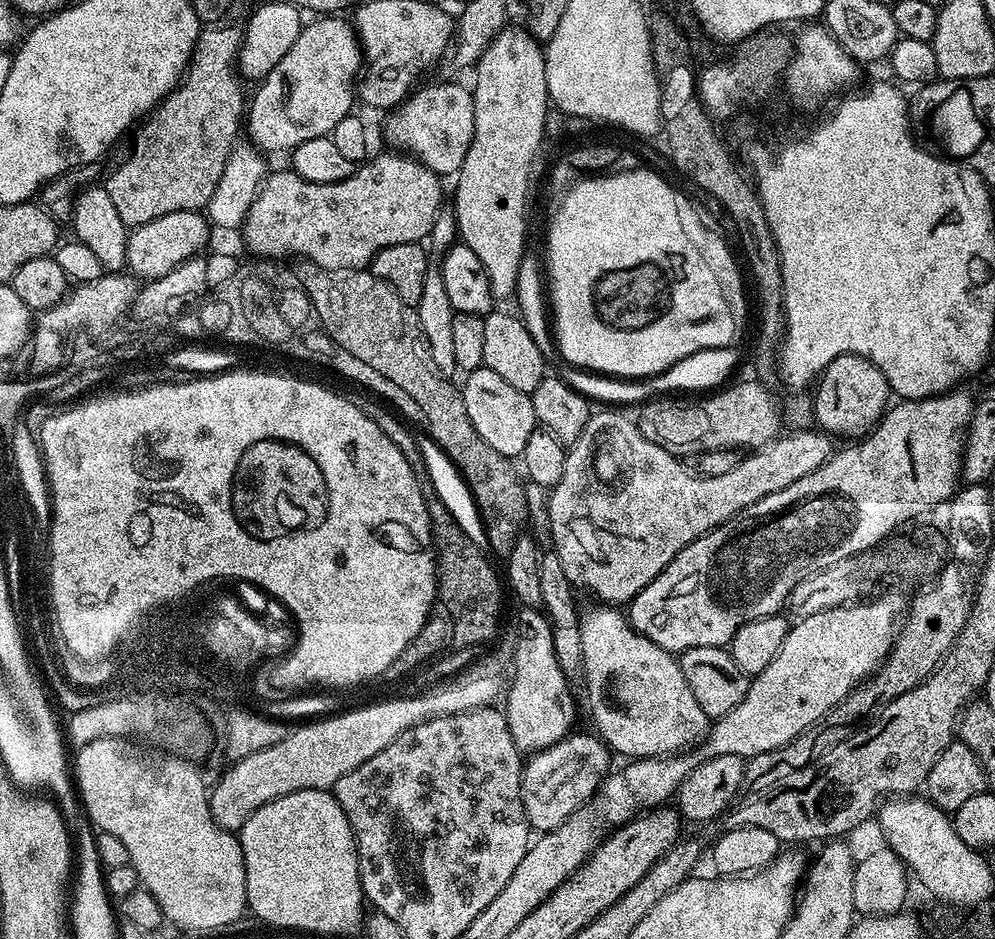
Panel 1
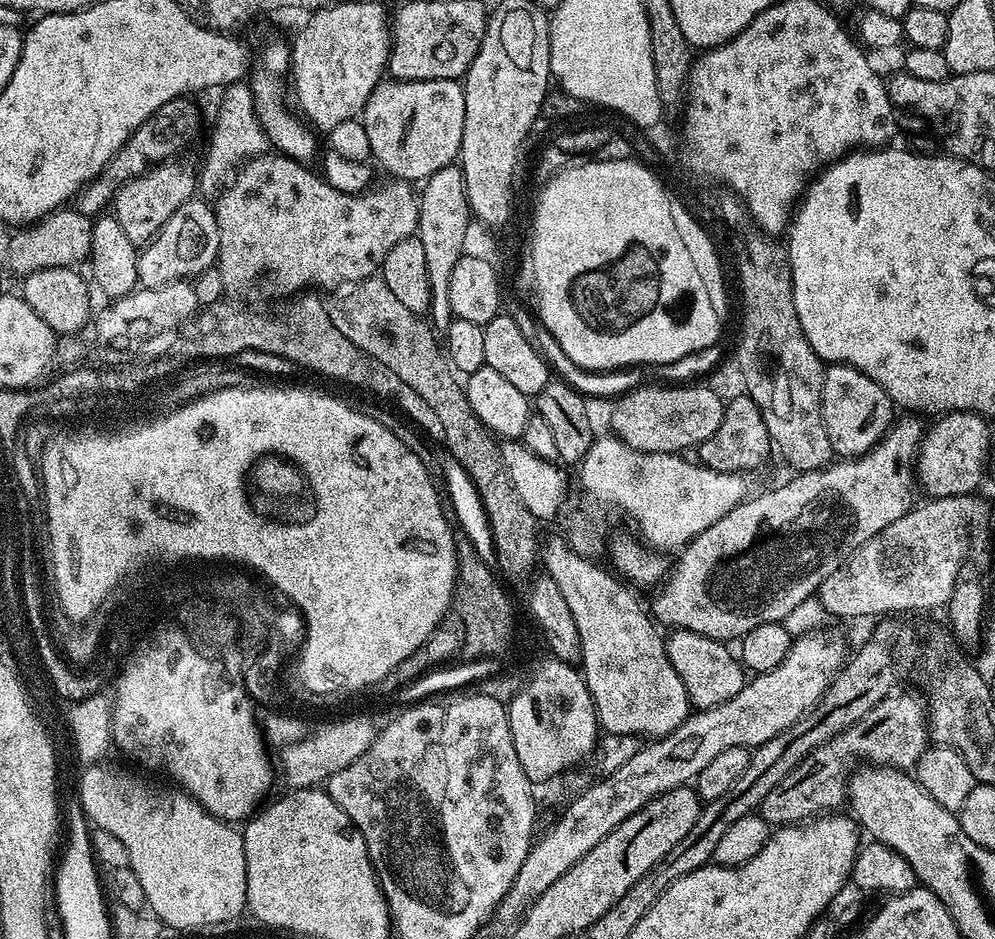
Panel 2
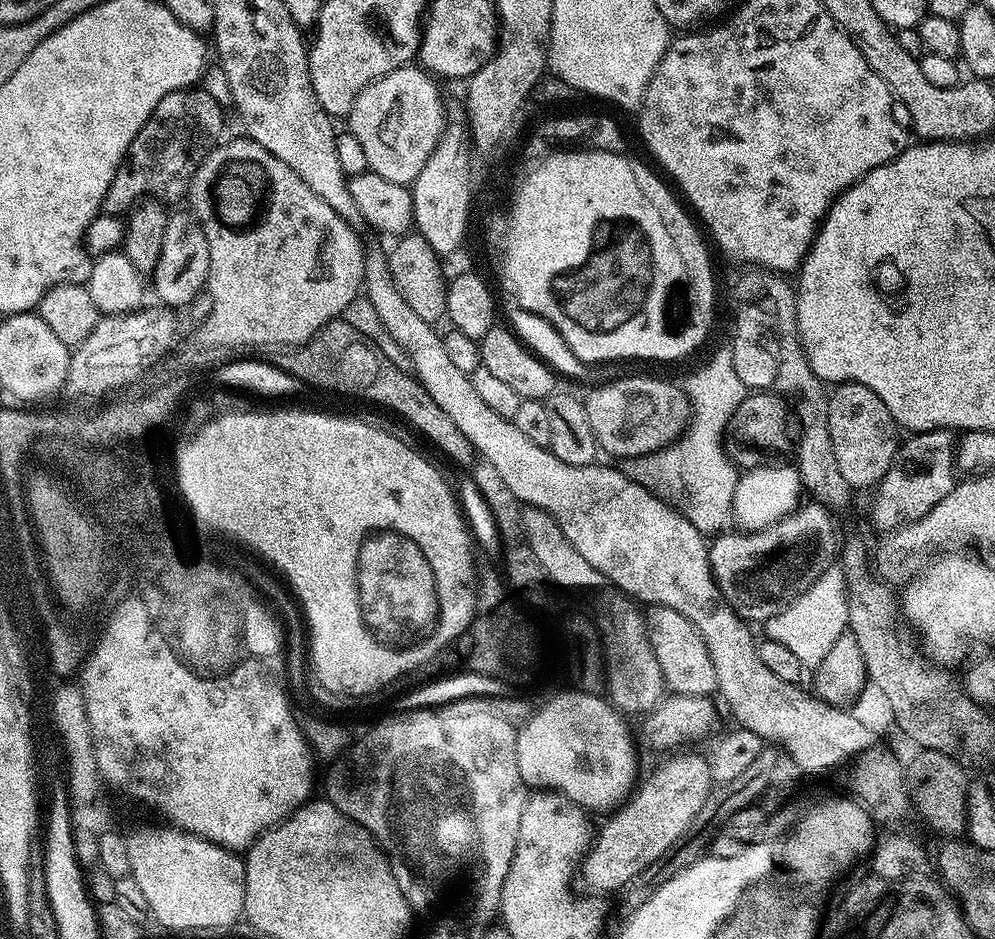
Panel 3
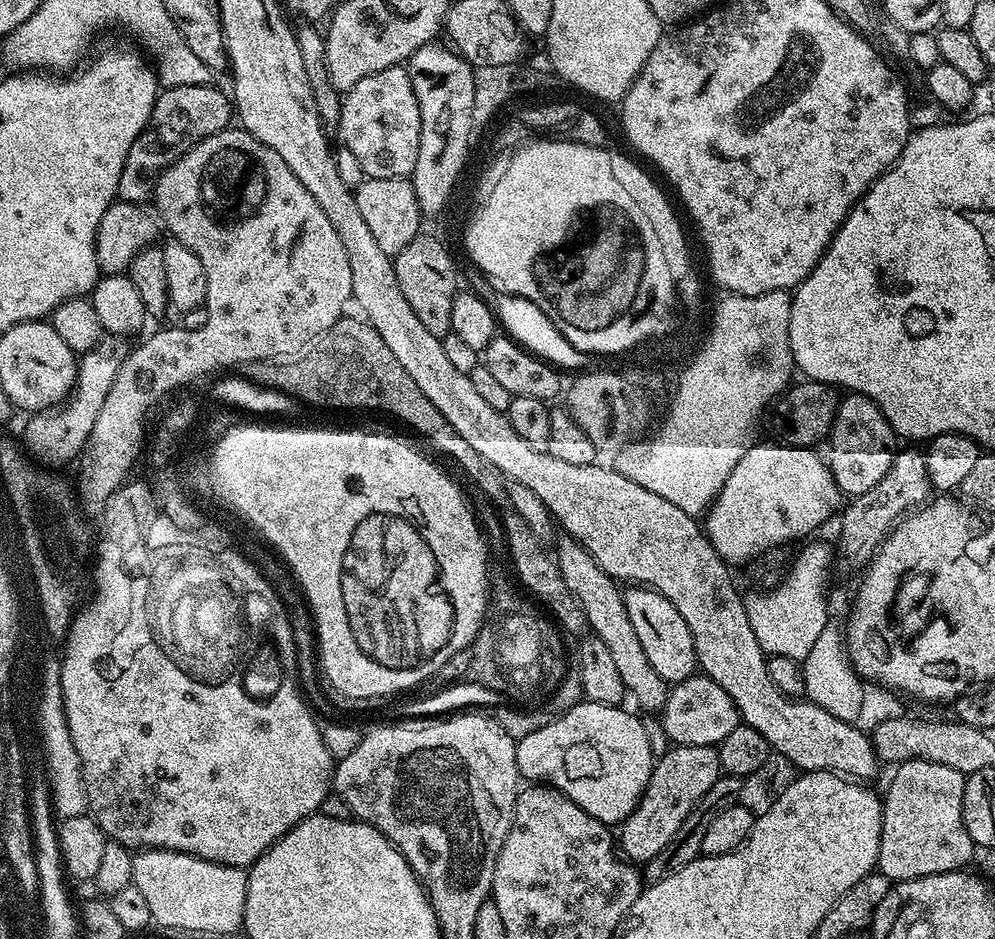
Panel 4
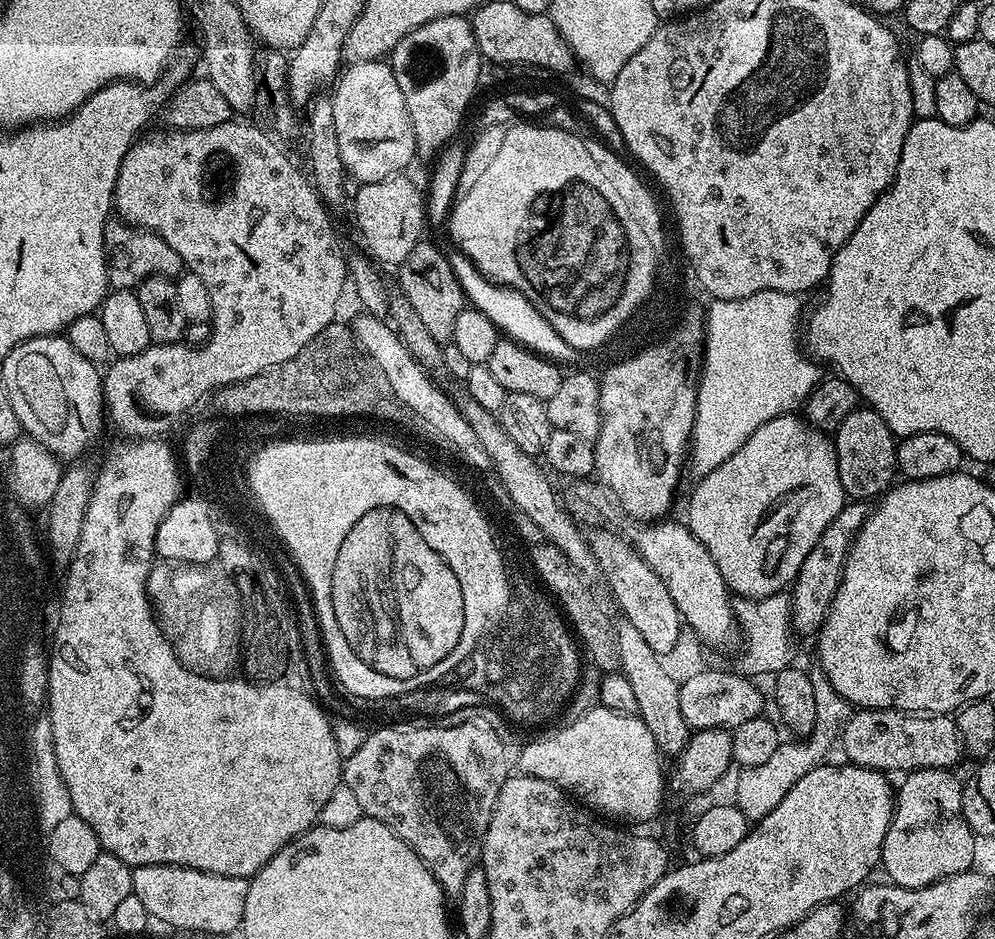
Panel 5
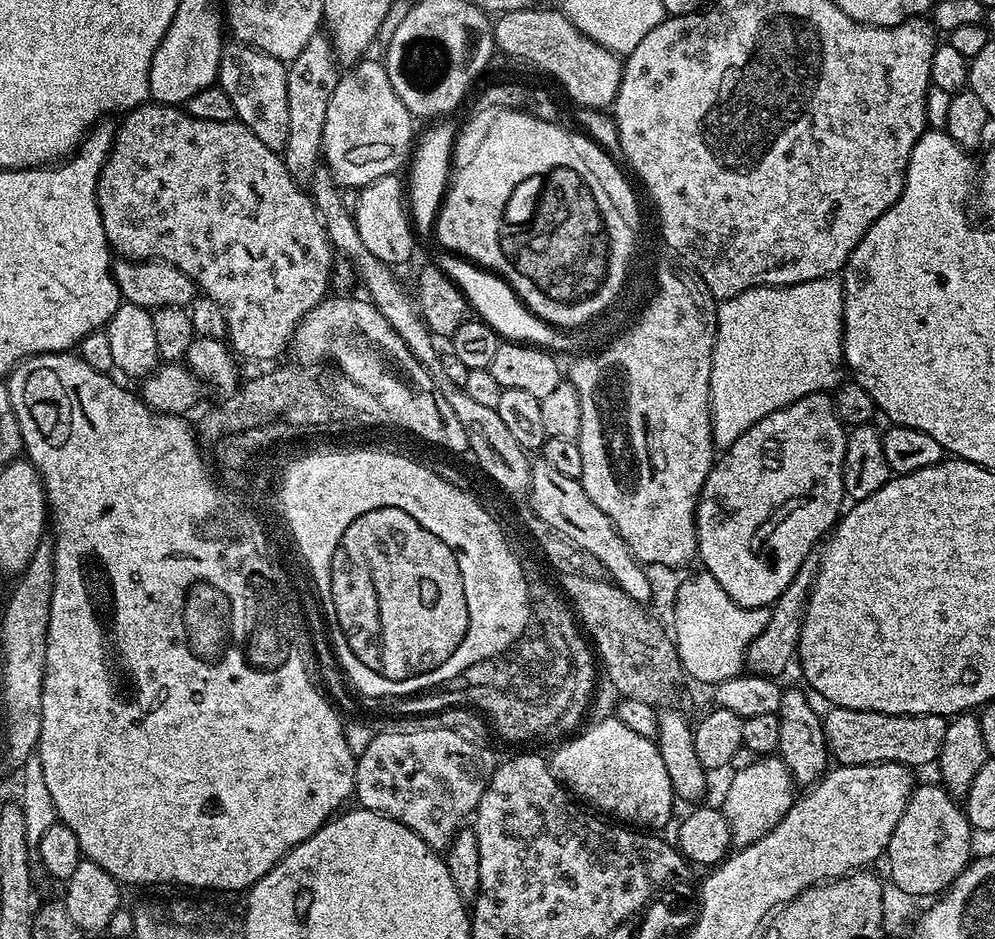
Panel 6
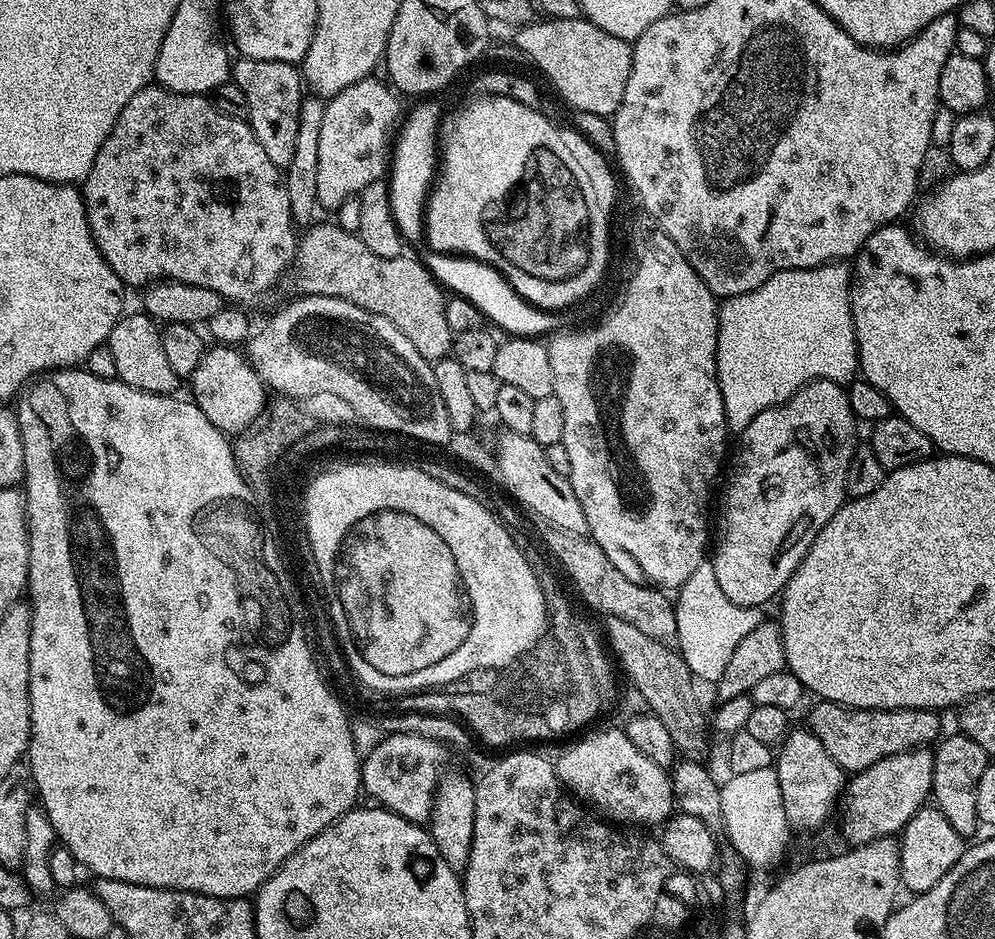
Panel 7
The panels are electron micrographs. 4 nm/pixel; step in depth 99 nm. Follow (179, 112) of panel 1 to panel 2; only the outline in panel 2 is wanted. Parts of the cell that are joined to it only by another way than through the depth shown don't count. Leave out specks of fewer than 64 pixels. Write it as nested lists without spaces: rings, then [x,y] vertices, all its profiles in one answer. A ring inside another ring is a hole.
[[[165,162],[151,167],[117,190],[114,215],[122,230],[126,230],[126,238],[130,238],[132,244],[143,246],[153,240],[159,234],[161,226],[170,218],[170,214],[174,214],[178,206],[197,195],[197,173],[191,172],[184,164],[176,163],[178,162]]]

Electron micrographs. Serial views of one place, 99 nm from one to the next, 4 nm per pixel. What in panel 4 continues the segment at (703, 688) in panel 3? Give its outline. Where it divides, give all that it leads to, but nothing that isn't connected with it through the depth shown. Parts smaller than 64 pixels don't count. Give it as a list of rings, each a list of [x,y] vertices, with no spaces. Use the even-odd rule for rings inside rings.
[[[632,586],[629,589],[624,592],[626,614],[630,614],[634,634],[638,634],[638,642],[642,642],[642,650],[646,650],[650,666],[654,666],[655,672],[669,685],[681,684],[697,675],[696,649],[692,647],[692,635],[690,626],[686,626],[686,618],[682,618],[676,607],[651,586]]]

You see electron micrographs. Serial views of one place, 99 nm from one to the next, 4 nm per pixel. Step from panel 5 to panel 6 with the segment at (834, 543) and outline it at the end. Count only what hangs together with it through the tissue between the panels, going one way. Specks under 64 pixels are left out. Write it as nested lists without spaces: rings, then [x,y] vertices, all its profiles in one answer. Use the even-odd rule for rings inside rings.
[[[813,554],[802,562],[798,574],[782,590],[782,594],[771,605],[766,622],[766,630],[750,642],[750,646],[744,655],[744,662],[747,671],[752,674],[763,674],[769,678],[780,678],[780,675],[788,668],[788,663],[795,661],[800,647],[800,635],[802,634],[802,622],[804,621],[804,611],[808,605],[808,596],[812,593],[812,583],[816,581],[816,575],[820,569],[820,556]]]

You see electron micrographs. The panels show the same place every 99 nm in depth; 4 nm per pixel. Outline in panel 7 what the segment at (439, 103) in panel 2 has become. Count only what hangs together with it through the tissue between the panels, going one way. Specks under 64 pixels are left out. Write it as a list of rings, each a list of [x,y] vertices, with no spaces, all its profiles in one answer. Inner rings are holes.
[[[375,75],[362,78],[354,82],[354,86],[346,86],[346,90],[331,97],[324,105],[322,126],[318,130],[318,184],[316,186],[316,203],[321,209],[340,208],[342,202],[346,202],[352,196],[359,196],[362,189],[370,186],[370,182],[381,179],[389,167],[390,133],[397,127],[398,117],[401,115],[400,104],[396,101],[397,93],[383,79],[382,81],[376,79]]]

